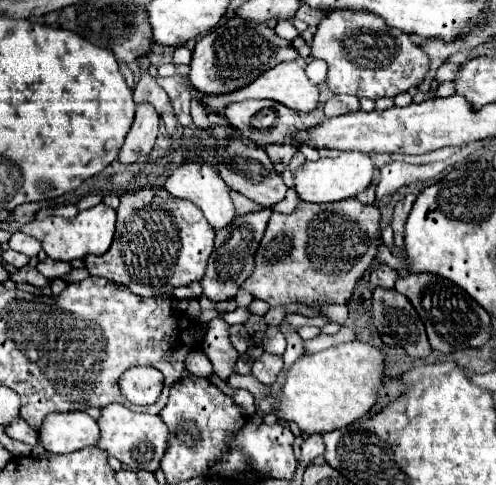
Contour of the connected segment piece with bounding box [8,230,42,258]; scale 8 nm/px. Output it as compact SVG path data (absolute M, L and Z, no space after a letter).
M20 230L12 234L12 238L10 238L8 246L10 246L12 250L16 250L16 252L26 254L28 258L34 258L34 256L42 250L42 242L34 240L32 236L26 236L26 234L24 234L24 232L20 232Z

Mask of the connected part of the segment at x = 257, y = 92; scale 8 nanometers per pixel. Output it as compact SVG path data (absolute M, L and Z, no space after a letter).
M294 60L294 62L280 62L278 66L266 70L262 76L258 76L258 80L254 80L252 84L248 84L246 88L238 90L238 92L232 92L232 94L226 94L226 96L198 96L196 98L202 100L202 104L212 110L212 112L218 112L222 110L224 106L232 104L232 102L240 102L240 100L248 100L248 98L270 98L270 100L280 100L282 104L286 104L288 108L292 110L298 110L298 112L310 112L318 106L318 98L320 98L320 90L314 82L310 82L310 78L306 76L304 72L304 64L300 60Z

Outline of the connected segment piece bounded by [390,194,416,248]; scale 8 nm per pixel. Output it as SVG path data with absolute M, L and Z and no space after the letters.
M406 194L406 196L404 196L402 200L398 200L396 206L394 206L394 214L392 214L390 226L392 226L392 230L394 230L394 242L396 242L398 248L402 248L402 244L404 244L404 240L402 240L404 222L406 222L406 218L408 218L408 212L410 212L414 200L416 200L414 194Z

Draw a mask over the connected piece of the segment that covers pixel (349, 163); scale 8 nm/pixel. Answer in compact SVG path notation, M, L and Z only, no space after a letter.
M342 150L336 158L320 158L316 162L306 162L296 172L296 192L304 202L338 202L356 196L366 190L374 180L374 160L372 154L360 150Z

